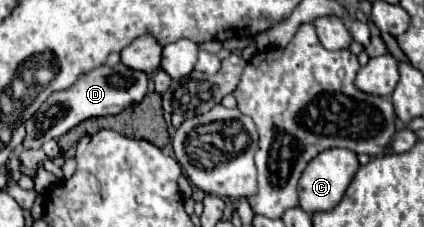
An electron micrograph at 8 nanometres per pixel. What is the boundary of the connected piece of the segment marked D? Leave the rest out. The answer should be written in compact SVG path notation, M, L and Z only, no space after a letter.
M119 62L115 66L103 64L99 68L93 68L93 70L89 70L89 74L81 74L81 78L69 90L53 92L41 104L41 108L35 112L35 116L25 122L27 136L23 140L23 146L41 148L47 140L57 140L59 136L63 136L65 132L69 132L71 128L75 128L79 122L83 122L87 118L113 116L113 114L127 110L129 106L141 102L145 98L145 94L147 94L147 74L145 72L133 70L133 68L125 66L123 62Z

